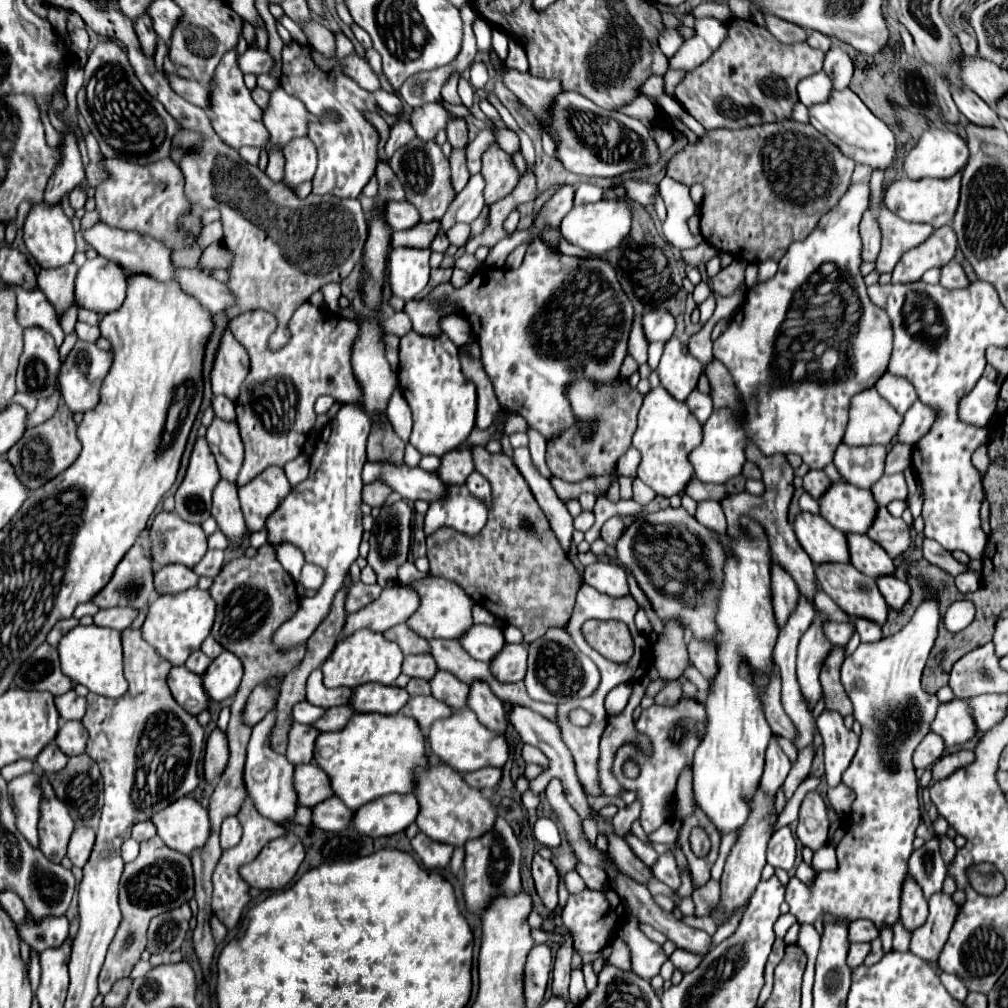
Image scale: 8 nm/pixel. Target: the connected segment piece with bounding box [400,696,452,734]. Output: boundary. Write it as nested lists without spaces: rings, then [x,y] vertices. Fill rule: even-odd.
[[[414,696],[406,702],[406,708],[402,708],[400,714],[414,718],[418,722],[420,730],[426,734],[434,720],[446,718],[452,712],[450,712],[450,708],[446,708],[446,704],[434,700],[434,696]]]

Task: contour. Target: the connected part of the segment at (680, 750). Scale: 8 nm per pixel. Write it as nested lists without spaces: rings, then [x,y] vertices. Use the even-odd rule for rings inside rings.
[[[682,698],[676,708],[654,704],[648,710],[642,710],[640,718],[636,720],[636,730],[650,736],[650,740],[652,740],[652,746],[654,746],[652,758],[640,756],[632,746],[622,746],[618,750],[616,760],[614,760],[614,774],[626,790],[638,792],[638,800],[642,800],[640,822],[642,822],[642,828],[646,834],[652,834],[656,828],[660,828],[664,824],[664,812],[666,812],[664,802],[674,792],[682,768],[688,762],[692,762],[692,758],[694,758],[694,750],[698,748],[698,740],[702,740],[702,732],[706,730],[704,718],[706,718],[706,712],[702,708],[702,702],[698,702],[698,700]],[[626,760],[632,760],[634,764],[638,764],[640,774],[636,780],[624,776],[622,766]]]

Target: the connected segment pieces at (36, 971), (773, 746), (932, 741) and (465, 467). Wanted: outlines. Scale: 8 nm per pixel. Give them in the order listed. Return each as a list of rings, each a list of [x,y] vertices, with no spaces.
[[[32,952],[32,954],[30,954],[28,974],[30,974],[30,984],[32,984],[32,990],[36,992],[36,988],[38,988],[38,980],[40,980],[40,964],[38,964],[38,954],[36,954],[36,952]]]
[[[772,734],[770,744],[766,748],[766,766],[764,766],[764,774],[760,778],[760,786],[764,792],[776,794],[776,790],[782,786],[782,782],[786,780],[788,772],[790,772],[792,764],[788,760],[788,756],[782,752],[782,748],[778,746],[776,734]]]
[[[930,732],[922,740],[922,744],[916,748],[916,752],[914,752],[914,766],[916,768],[928,768],[928,766],[932,766],[942,756],[942,752],[944,752],[942,736]]]
[[[456,448],[454,452],[446,454],[442,458],[442,466],[438,468],[438,474],[448,484],[464,484],[466,478],[474,472],[474,460],[470,448]]]

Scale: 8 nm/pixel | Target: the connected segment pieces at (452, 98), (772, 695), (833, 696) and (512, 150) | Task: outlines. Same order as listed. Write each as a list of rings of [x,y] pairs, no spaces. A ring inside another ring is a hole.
[[[452,74],[452,76],[446,80],[446,84],[442,86],[442,98],[448,100],[448,102],[452,102],[452,104],[460,104],[460,96],[458,96],[458,92],[456,92],[458,78],[460,78],[458,74]]]
[[[774,668],[772,672],[772,680],[770,680],[770,686],[766,688],[766,694],[764,694],[764,700],[766,700],[766,720],[772,728],[772,732],[776,732],[778,736],[784,736],[786,740],[796,740],[798,732],[792,724],[792,720],[788,718],[788,714],[784,712],[782,708],[782,702],[780,702],[780,678],[778,678],[778,668]]]
[[[834,648],[826,660],[826,668],[822,668],[822,688],[824,688],[824,704],[826,710],[834,710],[840,716],[852,714],[850,698],[840,682],[840,666],[844,662],[844,648]]]
[[[508,128],[496,129],[496,137],[500,148],[506,153],[513,155],[520,150],[518,135]]]

